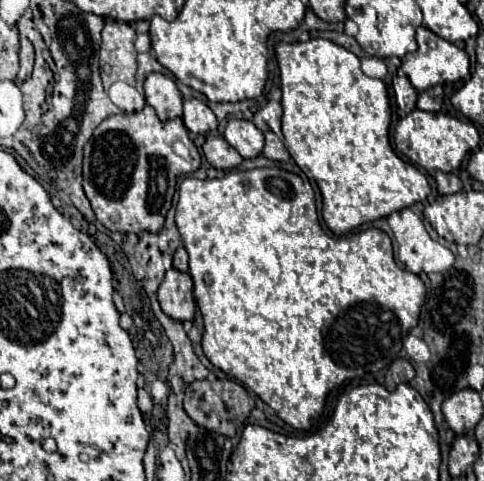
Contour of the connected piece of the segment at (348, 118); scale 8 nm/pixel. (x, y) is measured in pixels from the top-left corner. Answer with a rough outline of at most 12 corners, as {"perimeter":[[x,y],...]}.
{"perimeter":[[278,42],[284,144],[340,236],[430,194],[388,88]]}

